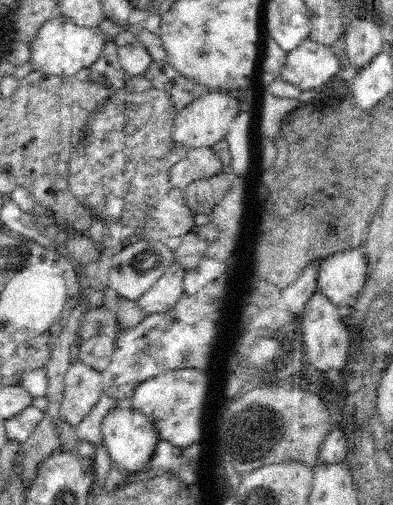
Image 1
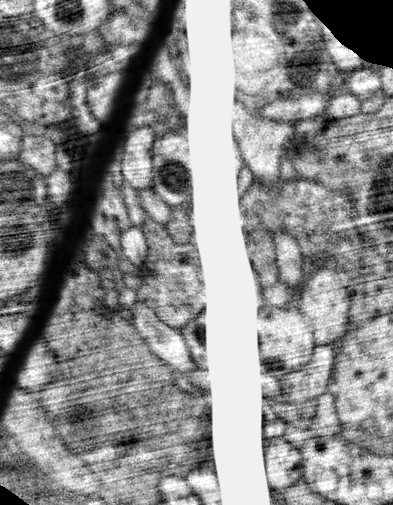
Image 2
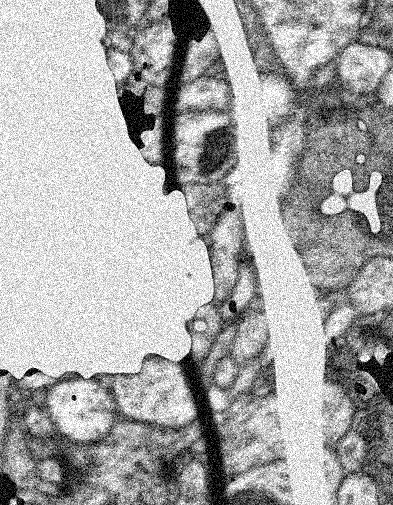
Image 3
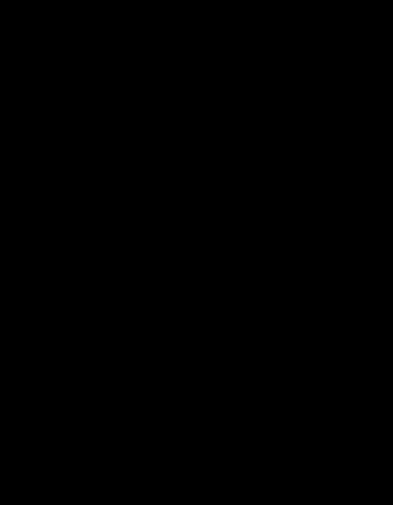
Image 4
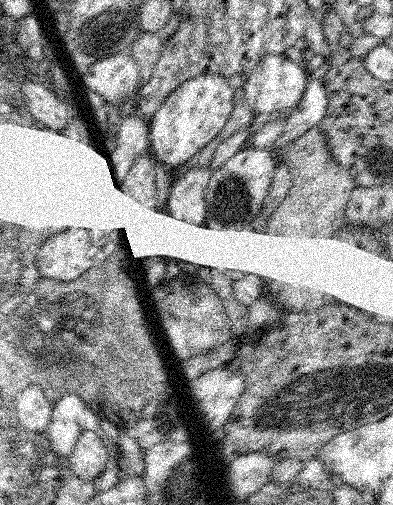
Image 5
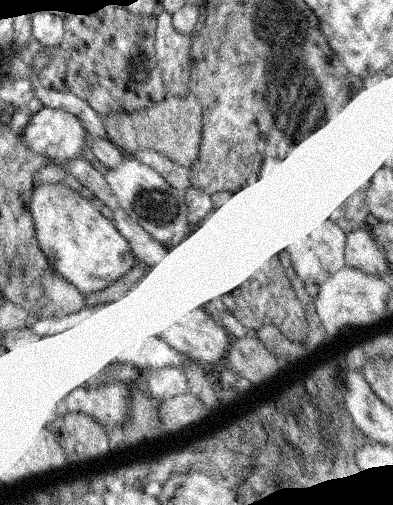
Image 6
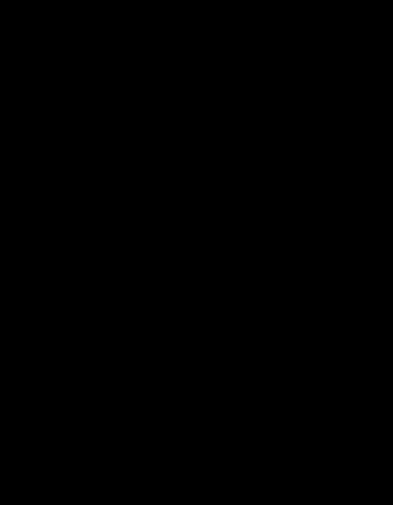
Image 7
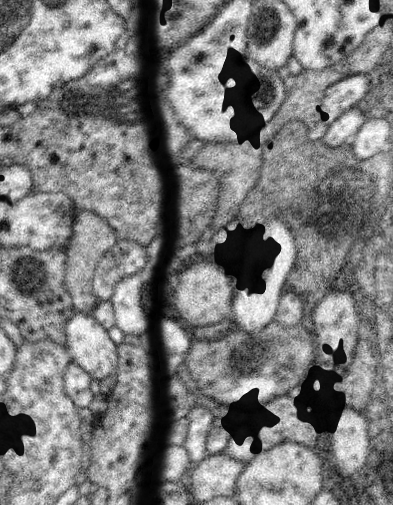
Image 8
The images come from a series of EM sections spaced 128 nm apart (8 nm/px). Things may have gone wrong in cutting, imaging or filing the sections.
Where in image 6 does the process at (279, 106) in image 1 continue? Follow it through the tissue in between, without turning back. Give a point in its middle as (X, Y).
(360, 253)

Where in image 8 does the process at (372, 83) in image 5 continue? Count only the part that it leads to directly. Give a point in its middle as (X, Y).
(29, 288)

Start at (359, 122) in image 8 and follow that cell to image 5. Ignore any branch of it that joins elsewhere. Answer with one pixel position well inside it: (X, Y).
(71, 414)

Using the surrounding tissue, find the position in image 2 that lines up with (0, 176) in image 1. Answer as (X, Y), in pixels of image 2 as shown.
(383, 107)

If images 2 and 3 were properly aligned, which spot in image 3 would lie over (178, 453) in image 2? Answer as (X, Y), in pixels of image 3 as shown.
(380, 121)

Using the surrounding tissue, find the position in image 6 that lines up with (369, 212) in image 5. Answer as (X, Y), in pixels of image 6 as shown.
(184, 73)

